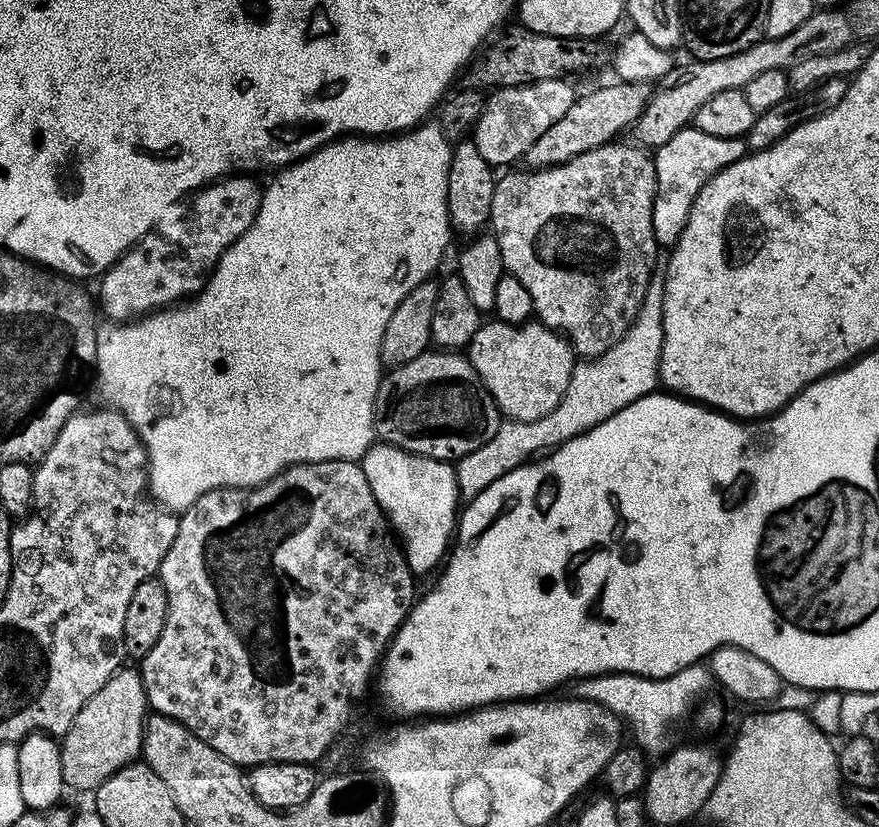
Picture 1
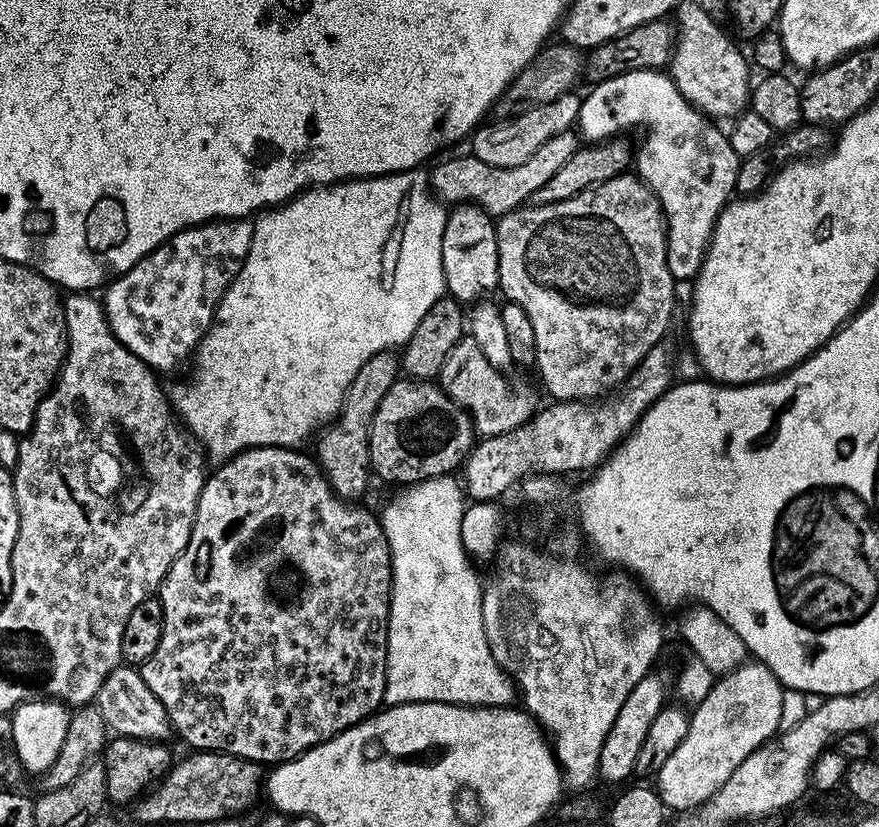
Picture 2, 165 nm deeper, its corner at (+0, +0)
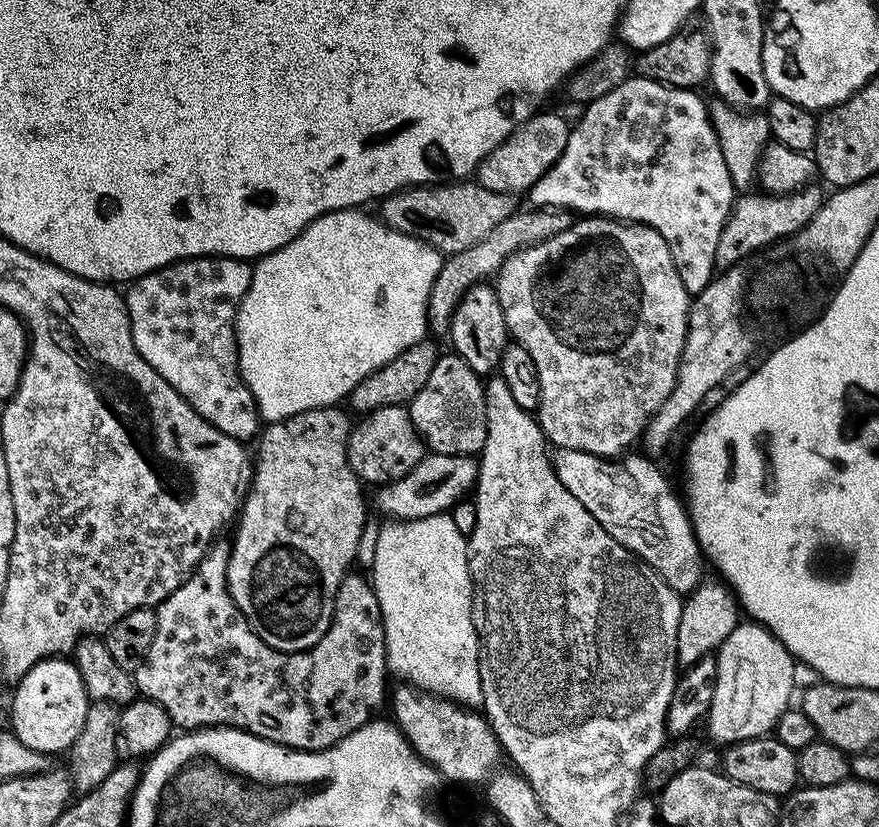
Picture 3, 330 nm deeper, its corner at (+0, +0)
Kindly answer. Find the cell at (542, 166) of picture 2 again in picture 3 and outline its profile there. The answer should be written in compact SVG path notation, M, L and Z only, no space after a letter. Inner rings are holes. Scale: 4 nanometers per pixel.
M465 178L459 182L430 184L419 188L405 188L402 192L391 192L379 201L379 219L388 227L423 240L442 254L451 254L466 250L466 246L474 246L498 222L510 218L510 214L518 211L517 197L511 192L495 192L486 190L486 186Z

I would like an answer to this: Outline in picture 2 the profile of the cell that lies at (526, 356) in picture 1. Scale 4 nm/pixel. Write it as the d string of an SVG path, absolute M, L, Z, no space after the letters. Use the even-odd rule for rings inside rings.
M465 338L459 340L454 350L450 350L450 354L446 354L446 362L442 362L438 383L440 389L472 417L472 425L476 427L477 433L485 437L512 432L527 420L531 420L538 411L535 394L515 392L508 385L508 378L505 373L490 366L490 362L486 362L486 354L478 350L478 342Z

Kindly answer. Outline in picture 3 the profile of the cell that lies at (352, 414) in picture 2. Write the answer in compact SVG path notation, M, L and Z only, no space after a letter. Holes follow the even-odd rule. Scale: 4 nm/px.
M333 406L330 408L315 408L314 410L306 410L305 412L299 412L294 414L290 418L285 420L273 420L267 425L268 428L259 433L258 441L260 445L257 446L256 452L254 448L254 479L251 481L250 487L247 489L246 495L242 500L242 507L238 512L238 524L240 520L240 529L236 532L236 537L230 540L230 551L228 553L228 593L234 598L234 602L238 606L238 610L248 619L248 625L254 630L254 634L258 634L258 638L262 638L266 642L266 646L270 646L274 650L282 650L283 652L305 652L308 648L313 648L315 644L324 637L326 630L330 626L332 621L332 615L336 609L336 595L340 589L340 583L344 581L344 577L349 573L351 568L348 568L352 564L352 559L356 556L356 551L360 548L360 539L364 536L364 492L362 482L354 474L354 470L350 466L348 461L348 436L352 433L354 427L354 420L347 411L343 412L343 407Z

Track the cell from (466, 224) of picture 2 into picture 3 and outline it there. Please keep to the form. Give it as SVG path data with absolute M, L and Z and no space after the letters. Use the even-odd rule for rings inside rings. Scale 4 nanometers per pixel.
M478 283L465 292L464 297L458 302L455 314L452 316L452 323L448 325L448 336L450 341L452 340L451 351L460 356L462 362L466 362L466 366L470 366L470 370L477 372L480 377L487 378L499 369L502 362L502 350L506 350L510 337L506 318L502 314L502 302L498 302L498 294L491 283Z

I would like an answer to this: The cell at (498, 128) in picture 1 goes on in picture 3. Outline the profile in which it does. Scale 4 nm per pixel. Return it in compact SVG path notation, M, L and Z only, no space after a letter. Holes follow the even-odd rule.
M541 110L535 116L520 125L497 146L474 173L475 183L486 186L486 190L495 192L527 193L528 189L558 162L562 150L566 150L566 142L570 131L569 121L564 121L556 112Z

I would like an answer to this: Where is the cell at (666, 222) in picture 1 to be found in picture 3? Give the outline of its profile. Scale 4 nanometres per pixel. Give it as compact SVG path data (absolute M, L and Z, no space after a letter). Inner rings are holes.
M629 78L626 82L622 82L622 86L614 86L610 94L602 94L602 98L590 102L581 111L584 113L581 114L580 121L571 125L566 150L562 150L558 162L550 166L550 170L546 170L546 174L542 174L542 178L538 178L538 182L534 182L534 186L528 189L526 199L529 201L527 203L541 210L567 210L569 213L580 212L576 214L584 216L611 216L613 220L645 224L648 228L656 230L668 243L668 249L674 258L674 266L678 270L678 278L682 278L682 286L686 286L688 293L695 294L706 290L706 286L717 271L718 238L722 234L728 215L732 213L732 206L738 193L730 182L730 173L726 170L726 158L722 158L722 146L718 146L712 119L708 116L708 104L706 100L696 95L700 94L686 88L670 88L666 84L660 84L657 80L643 78Z

